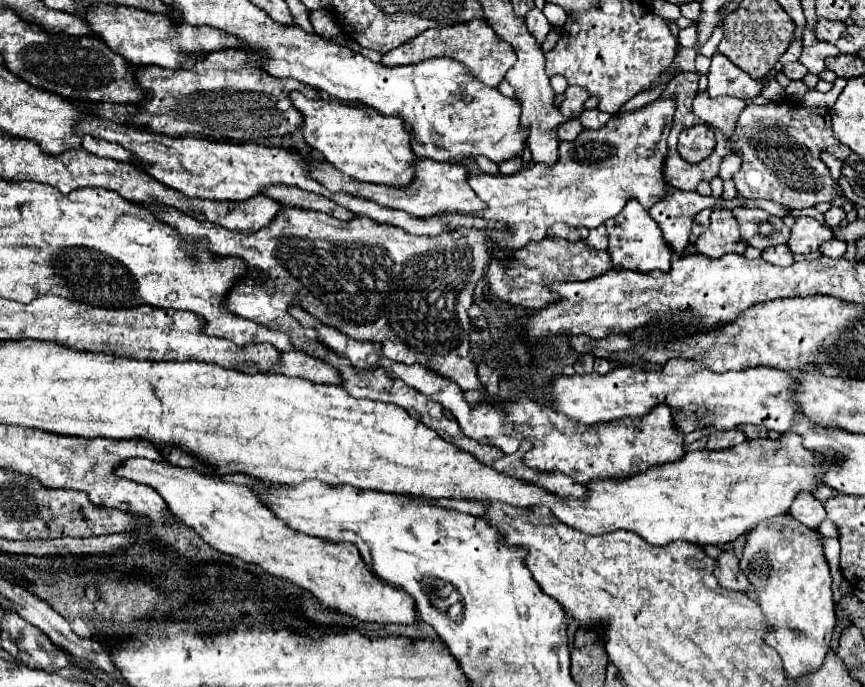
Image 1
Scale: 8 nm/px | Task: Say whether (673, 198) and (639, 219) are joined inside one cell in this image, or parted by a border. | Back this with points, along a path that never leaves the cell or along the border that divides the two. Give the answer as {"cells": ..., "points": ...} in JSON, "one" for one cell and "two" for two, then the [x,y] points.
{"cells":"two","points":[[648,210],[650,216],[658,223],[659,229],[662,231],[666,242],[672,247],[675,255]]}

